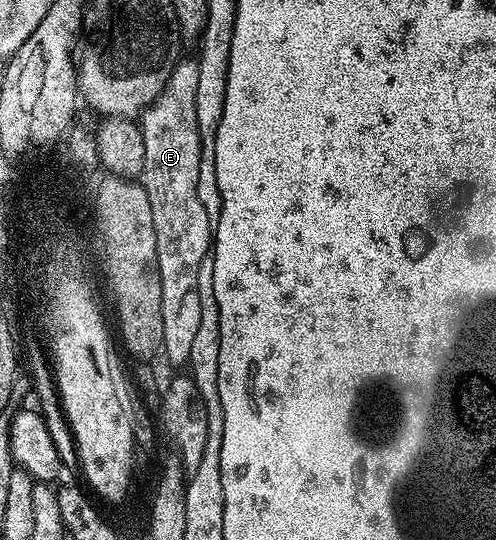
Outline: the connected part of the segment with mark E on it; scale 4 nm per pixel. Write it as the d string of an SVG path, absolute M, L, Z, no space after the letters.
M195 57L186 58L177 61L162 92L139 115L142 145L146 148L144 170L139 181L148 197L150 216L154 216L154 236L158 236L156 267L162 270L162 334L166 334L166 294L168 290L180 290L180 304L174 310L184 310L184 316L190 320L190 340L194 340L202 316L198 276L210 254L214 222L206 208L202 208L196 191L200 163L200 129L196 112L200 64Z

